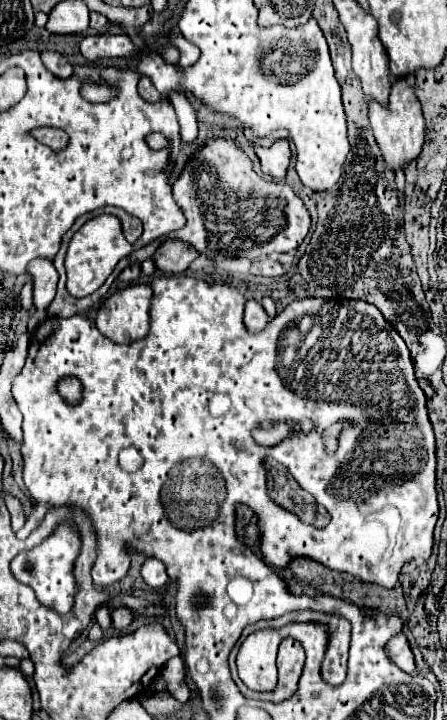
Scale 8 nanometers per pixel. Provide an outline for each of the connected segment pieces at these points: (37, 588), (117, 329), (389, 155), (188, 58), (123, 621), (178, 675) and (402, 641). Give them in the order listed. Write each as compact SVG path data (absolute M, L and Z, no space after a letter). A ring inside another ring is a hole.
M64 524L64 526L56 526L54 534L44 540L42 544L34 546L32 550L26 550L26 552L20 552L10 568L12 568L12 576L22 582L22 584L28 584L38 602L56 610L58 614L66 614L72 610L74 604L74 596L77 592L76 582L72 570L74 570L74 562L80 554L80 534L74 526L70 524ZM26 564L32 564L32 570L26 572Z
M132 284L106 298L96 314L98 330L116 344L130 344L148 334L152 288Z
M394 78L392 80L392 90L388 98L388 106L380 106L378 102L368 102L370 110L370 126L376 136L376 142L380 146L380 152L384 156L384 162L388 168L404 168L410 160L414 160L424 144L424 118L420 110L420 102L414 94L414 88L410 80L404 78Z
M178 27L173 28L172 33L169 35L169 39L174 42L175 47L180 51L180 54L182 54L178 62L182 68L192 66L192 64L200 58L200 48L194 46L194 44L190 44L190 42L182 36Z
M116 608L116 610L112 610L112 626L118 632L122 632L124 628L128 628L132 624L132 620L134 620L134 614L128 608Z
M180 656L168 660L162 668L162 678L166 680L166 686L168 686L168 692L180 700L180 702L186 702L188 700L188 690L184 688L182 684L182 674L184 674L184 662Z
M400 632L396 636L392 636L386 644L386 654L388 658L400 668L404 670L406 674L414 674L416 672L416 666L414 666L414 656L412 656L412 650L408 646L408 640L406 636Z

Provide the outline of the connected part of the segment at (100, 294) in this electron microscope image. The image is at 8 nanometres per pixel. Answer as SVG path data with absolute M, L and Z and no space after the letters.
M54 258L54 266L56 266L56 270L60 272L60 282L58 282L58 294L56 294L54 302L52 302L50 308L48 308L48 316L62 316L62 318L66 318L66 316L74 316L74 314L86 312L88 308L92 308L96 302L100 302L100 300L106 296L110 284L114 282L114 276L110 276L110 278L106 280L106 284L104 284L100 290L96 290L92 296L74 298L74 296L68 294L66 284L64 284L64 278L66 278L66 274L64 274L64 262L58 262L58 260Z

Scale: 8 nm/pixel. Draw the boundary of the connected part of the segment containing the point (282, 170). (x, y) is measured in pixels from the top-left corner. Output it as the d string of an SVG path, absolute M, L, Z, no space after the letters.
M278 138L270 148L254 146L254 150L256 150L256 156L260 158L264 174L268 174L268 176L272 176L276 180L282 180L286 176L290 156L292 156L286 138Z

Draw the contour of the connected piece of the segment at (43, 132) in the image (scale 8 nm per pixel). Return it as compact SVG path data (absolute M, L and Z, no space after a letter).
M48 126L36 128L36 130L32 130L30 134L32 134L38 142L46 144L48 148L52 148L54 152L62 152L62 150L66 148L69 139L64 130Z

